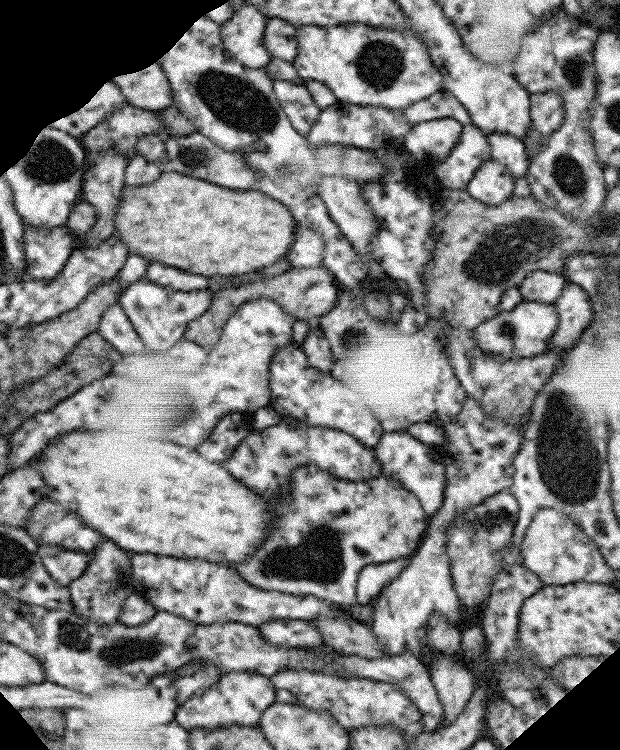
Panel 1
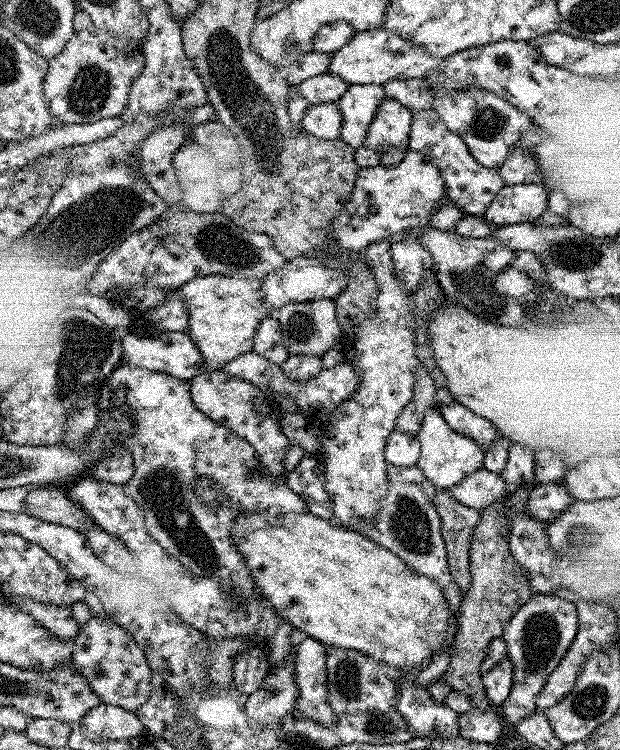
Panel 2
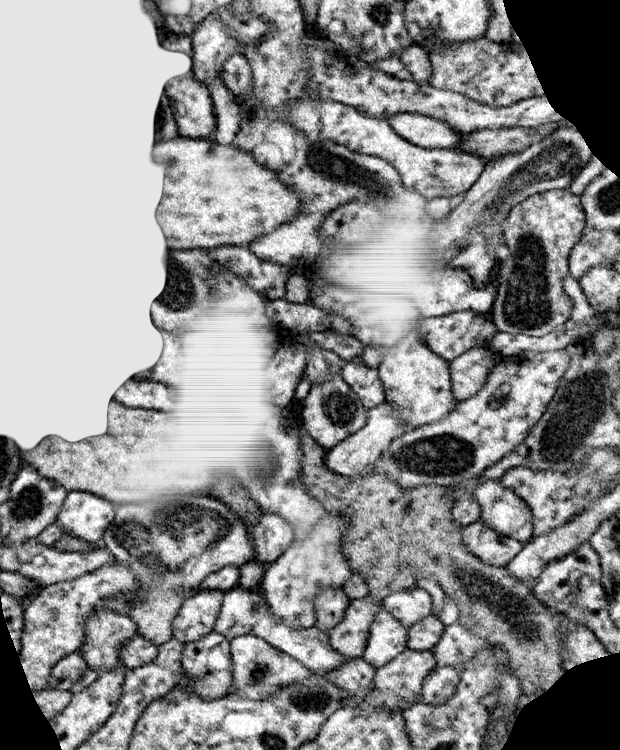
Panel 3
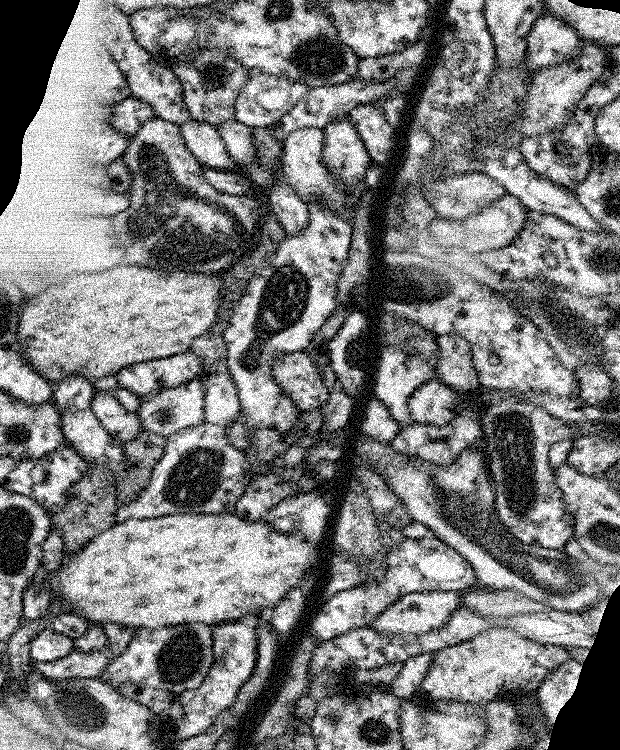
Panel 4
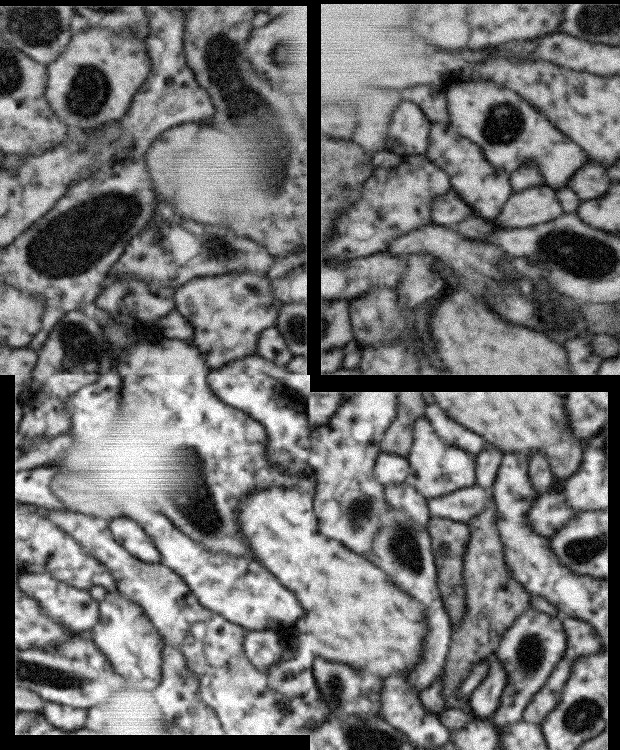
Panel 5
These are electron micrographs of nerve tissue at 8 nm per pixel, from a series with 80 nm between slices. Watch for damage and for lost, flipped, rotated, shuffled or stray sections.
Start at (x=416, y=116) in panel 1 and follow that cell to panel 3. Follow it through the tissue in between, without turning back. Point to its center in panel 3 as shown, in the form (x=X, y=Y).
(x=355, y=675)

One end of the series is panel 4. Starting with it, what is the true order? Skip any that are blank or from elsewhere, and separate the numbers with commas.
4, 3, 2, 5, 1

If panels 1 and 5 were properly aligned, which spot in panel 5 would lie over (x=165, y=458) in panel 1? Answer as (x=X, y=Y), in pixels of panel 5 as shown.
(x=330, y=554)

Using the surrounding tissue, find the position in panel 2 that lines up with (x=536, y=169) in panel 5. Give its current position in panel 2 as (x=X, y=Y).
(x=526, y=166)

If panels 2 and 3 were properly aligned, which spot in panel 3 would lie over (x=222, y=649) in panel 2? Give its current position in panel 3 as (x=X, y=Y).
(x=273, y=89)

